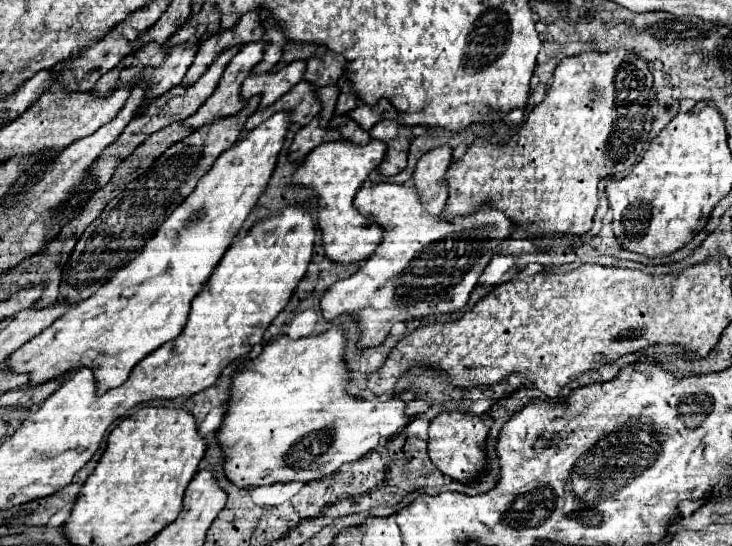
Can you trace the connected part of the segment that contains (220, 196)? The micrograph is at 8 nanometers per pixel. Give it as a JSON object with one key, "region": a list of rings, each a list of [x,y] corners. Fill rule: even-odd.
{"region":[[[274,114],[258,128],[246,134],[246,138],[238,140],[228,152],[224,152],[212,166],[212,170],[198,180],[194,192],[164,220],[154,238],[146,242],[140,256],[136,256],[130,264],[126,264],[110,282],[106,282],[96,294],[88,300],[82,300],[64,316],[60,316],[50,328],[32,338],[26,346],[18,348],[10,358],[4,360],[4,368],[16,374],[28,374],[30,386],[38,386],[38,382],[50,382],[50,378],[58,378],[58,374],[74,372],[80,368],[92,368],[96,376],[96,394],[104,394],[110,388],[120,386],[130,376],[132,368],[150,352],[160,348],[164,342],[178,338],[182,328],[186,326],[190,302],[204,288],[216,264],[224,256],[226,248],[232,244],[232,238],[242,228],[250,210],[254,208],[258,196],[264,192],[276,160],[278,152],[284,144],[284,136],[290,126],[290,114]]]}

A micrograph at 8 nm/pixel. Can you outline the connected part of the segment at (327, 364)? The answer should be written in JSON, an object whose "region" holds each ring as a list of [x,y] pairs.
{"region":[[[332,328],[320,336],[308,336],[308,338],[298,338],[298,340],[292,340],[292,338],[278,338],[276,342],[264,346],[262,354],[258,358],[248,358],[240,364],[240,368],[234,372],[234,380],[232,380],[232,386],[230,386],[230,400],[228,400],[228,410],[226,410],[226,416],[218,428],[218,434],[216,434],[216,440],[218,440],[218,446],[222,450],[222,456],[224,456],[224,474],[226,478],[236,484],[236,486],[242,486],[242,488],[258,488],[258,486],[268,486],[268,484],[276,484],[276,482],[314,482],[326,474],[332,474],[332,472],[338,472],[342,464],[348,464],[348,462],[356,462],[360,460],[364,454],[372,452],[380,438],[384,436],[390,436],[390,434],[396,434],[400,430],[406,428],[408,424],[408,418],[406,418],[406,402],[402,398],[372,398],[372,400],[360,400],[360,398],[354,398],[348,394],[348,384],[350,384],[350,374],[346,370],[346,364],[342,362],[342,354],[344,354],[344,346],[346,346],[346,340],[344,340],[344,332],[340,328]]]}

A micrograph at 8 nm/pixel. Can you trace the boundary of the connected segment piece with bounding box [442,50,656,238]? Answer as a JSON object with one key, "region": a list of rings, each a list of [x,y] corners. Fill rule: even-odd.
{"region":[[[626,50],[608,54],[586,52],[562,60],[554,70],[546,98],[530,110],[528,122],[524,122],[506,144],[494,146],[480,138],[470,146],[464,160],[450,164],[446,172],[448,200],[442,210],[442,220],[452,222],[458,216],[468,216],[490,206],[508,214],[512,224],[526,232],[526,238],[588,234],[598,206],[598,182],[602,178],[626,174],[638,162],[652,126],[654,102],[652,74],[648,72],[648,64],[636,54],[628,54]]]}

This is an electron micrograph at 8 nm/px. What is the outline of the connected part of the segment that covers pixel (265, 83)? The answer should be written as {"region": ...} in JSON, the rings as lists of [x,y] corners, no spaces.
{"region":[[[292,62],[274,74],[260,74],[260,76],[250,74],[246,82],[242,82],[242,100],[250,100],[250,96],[258,94],[262,98],[260,108],[274,104],[282,94],[290,92],[294,84],[302,80],[304,68],[306,62]]]}

